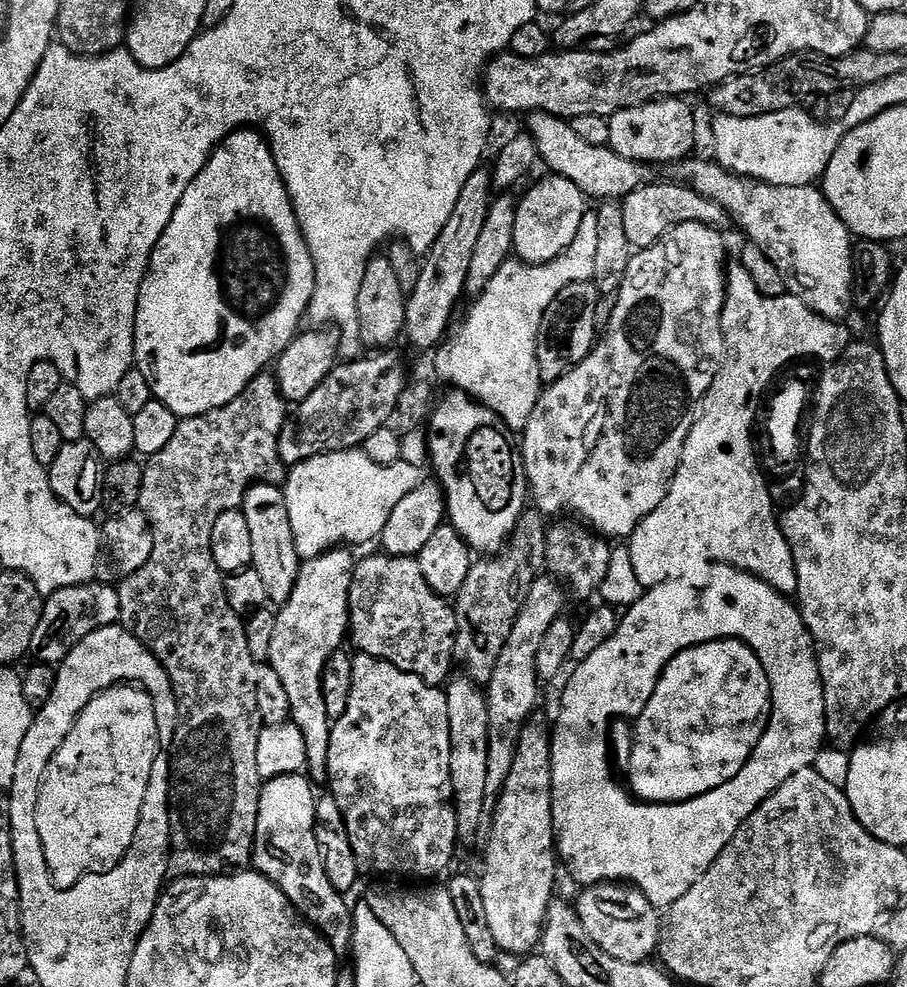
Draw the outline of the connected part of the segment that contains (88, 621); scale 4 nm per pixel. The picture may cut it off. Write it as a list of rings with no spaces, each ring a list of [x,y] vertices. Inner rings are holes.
[[[89,582],[58,590],[44,602],[42,622],[34,634],[32,652],[41,664],[59,665],[94,630],[117,623],[120,619],[120,593],[111,584]]]

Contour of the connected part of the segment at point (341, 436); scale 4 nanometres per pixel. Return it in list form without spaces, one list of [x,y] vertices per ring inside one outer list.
[[[396,350],[337,363],[317,390],[299,403],[296,429],[289,427],[279,438],[279,454],[285,465],[303,464],[326,453],[359,449],[375,430],[385,427],[408,381],[408,366],[392,351]]]

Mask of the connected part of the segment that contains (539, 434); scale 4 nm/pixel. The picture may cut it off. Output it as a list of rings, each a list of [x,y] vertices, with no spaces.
[[[699,220],[694,222],[686,222],[685,224],[679,224],[678,227],[673,228],[672,231],[664,235],[664,237],[657,242],[652,248],[641,248],[633,255],[632,260],[628,264],[628,269],[624,275],[624,280],[620,283],[620,291],[616,293],[616,299],[611,305],[612,317],[608,320],[608,329],[603,329],[602,335],[599,337],[598,343],[581,364],[577,364],[576,367],[570,369],[568,373],[560,380],[555,380],[554,383],[547,385],[541,391],[538,402],[534,406],[534,414],[530,414],[530,422],[524,428],[522,433],[522,439],[524,439],[524,448],[522,444],[522,459],[524,462],[524,472],[528,475],[528,487],[530,489],[531,499],[534,501],[535,511],[541,513],[545,518],[560,518],[563,512],[573,512],[577,521],[583,522],[587,527],[591,528],[593,532],[605,537],[611,538],[613,541],[620,542],[623,538],[631,537],[632,533],[636,531],[636,528],[648,517],[654,510],[658,510],[658,506],[662,506],[662,502],[666,498],[668,493],[668,487],[671,486],[672,480],[676,477],[676,471],[680,465],[680,459],[682,458],[682,450],[684,449],[684,443],[686,438],[690,434],[694,423],[694,413],[697,411],[698,405],[703,401],[704,396],[710,390],[710,386],[716,381],[716,376],[720,372],[720,365],[724,362],[724,335],[720,327],[722,326],[722,310],[724,309],[724,297],[726,295],[726,259],[724,260],[724,235],[725,233],[718,228],[711,228],[708,224],[702,224]]]

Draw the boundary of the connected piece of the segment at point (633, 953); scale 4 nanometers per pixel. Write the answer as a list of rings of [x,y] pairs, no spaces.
[[[605,882],[585,887],[581,892],[584,893],[574,900],[578,918],[582,926],[586,926],[586,934],[590,934],[590,938],[610,954],[610,958],[642,964],[657,955],[662,916],[639,888],[624,882]]]

